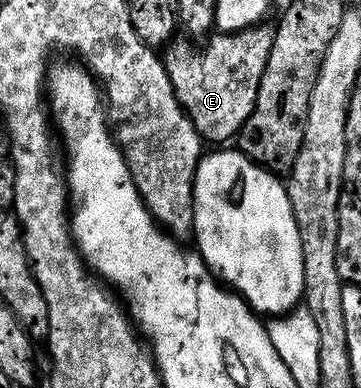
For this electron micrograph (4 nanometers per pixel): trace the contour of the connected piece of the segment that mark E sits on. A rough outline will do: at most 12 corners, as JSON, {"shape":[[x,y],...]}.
{"shape":[[213,33],[162,63],[205,143],[231,143],[254,108],[272,43]]}

